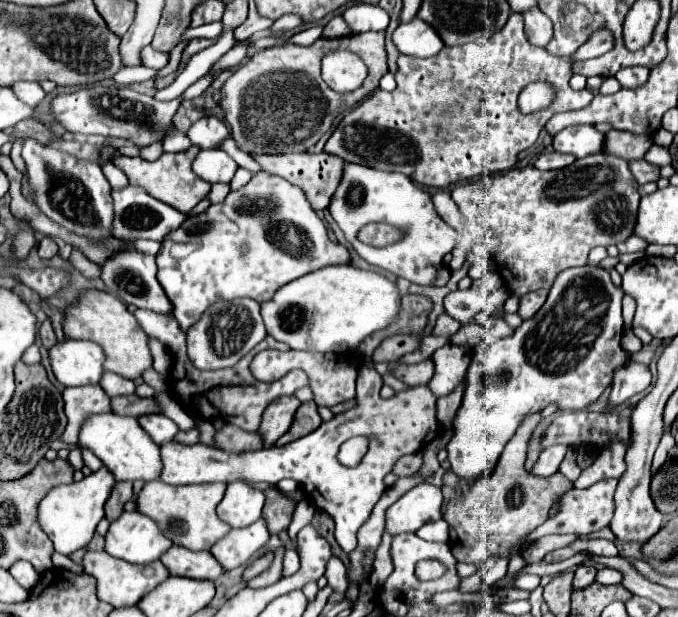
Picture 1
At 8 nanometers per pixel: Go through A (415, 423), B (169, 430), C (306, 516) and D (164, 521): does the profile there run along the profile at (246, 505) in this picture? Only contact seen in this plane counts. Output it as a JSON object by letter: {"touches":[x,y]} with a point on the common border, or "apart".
{"A":{"touches":[238,480]},"B":"apart","C":"apart","D":{"touches":[217,507]}}

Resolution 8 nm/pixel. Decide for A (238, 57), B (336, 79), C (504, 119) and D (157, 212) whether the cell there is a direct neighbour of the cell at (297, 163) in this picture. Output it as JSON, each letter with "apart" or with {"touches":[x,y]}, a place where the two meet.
{"A":"apart","B":"apart","C":{"touches":[334,154]},"D":"apart"}

